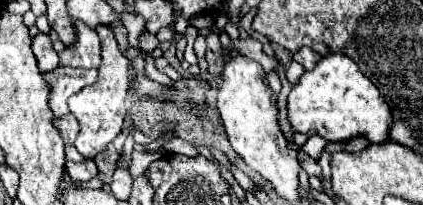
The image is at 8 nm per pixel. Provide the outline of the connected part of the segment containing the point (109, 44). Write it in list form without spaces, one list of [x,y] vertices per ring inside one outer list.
[[[97,26],[95,30],[101,38],[101,52],[103,52],[99,80],[93,86],[87,86],[85,90],[81,90],[73,98],[69,98],[69,110],[79,120],[79,134],[75,138],[75,148],[79,150],[79,154],[83,158],[95,158],[123,130],[123,122],[125,122],[125,114],[127,114],[127,96],[131,90],[129,60],[117,48],[113,30],[107,26]]]

